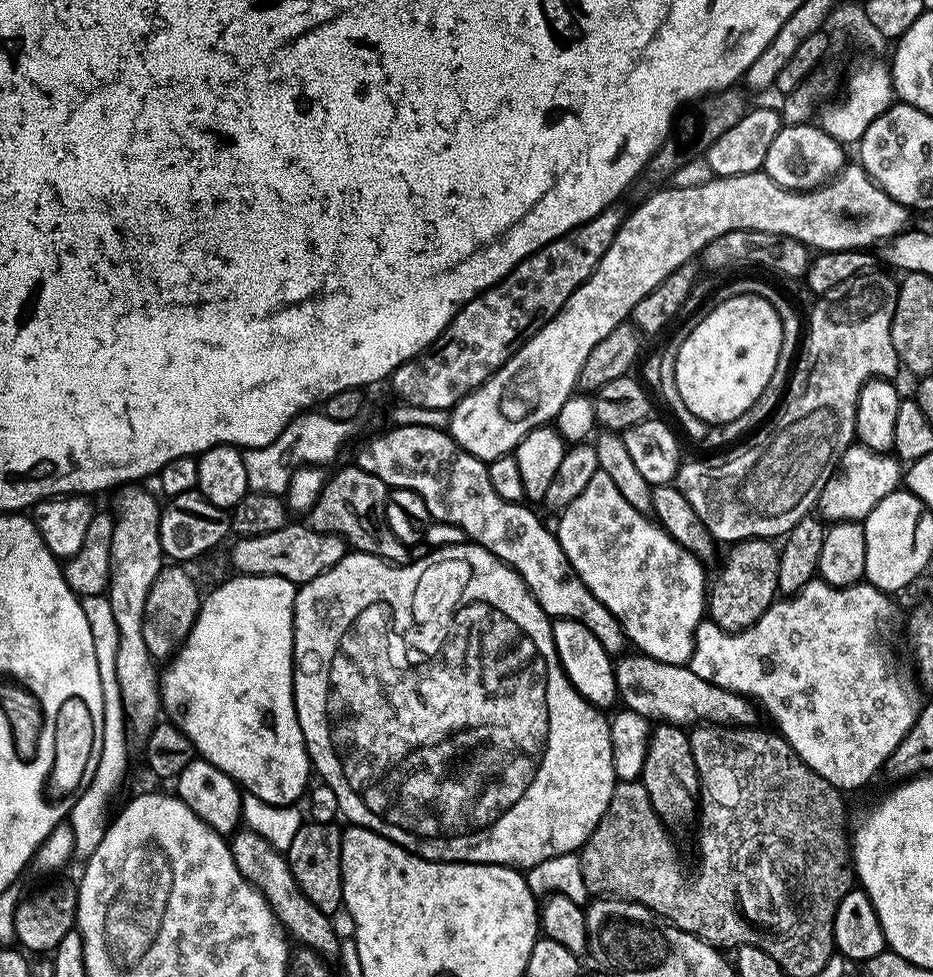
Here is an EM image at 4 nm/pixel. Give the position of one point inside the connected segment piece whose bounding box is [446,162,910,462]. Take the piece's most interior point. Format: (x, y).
(670, 226)

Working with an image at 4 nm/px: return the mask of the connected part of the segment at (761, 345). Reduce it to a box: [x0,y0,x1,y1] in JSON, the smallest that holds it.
[674,296,782,425]

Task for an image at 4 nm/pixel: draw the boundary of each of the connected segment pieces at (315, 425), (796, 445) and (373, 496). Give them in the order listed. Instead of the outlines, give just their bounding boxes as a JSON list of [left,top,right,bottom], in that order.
[[244,410,352,494],[674,270,902,546],[306,466,409,564]]

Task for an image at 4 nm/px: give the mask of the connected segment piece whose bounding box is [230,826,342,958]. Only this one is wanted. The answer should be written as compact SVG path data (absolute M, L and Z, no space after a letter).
M247 826L231 833L230 847L234 866L238 866L242 878L249 880L259 890L285 933L297 945L312 948L319 956L335 957L340 950L341 937L336 937L336 932L332 929L333 921L329 916L320 912L318 906L314 906L314 902L310 898L306 898L306 894L298 886L288 865L287 855L272 848L270 842L266 842L266 838L262 838L262 834L251 832Z

